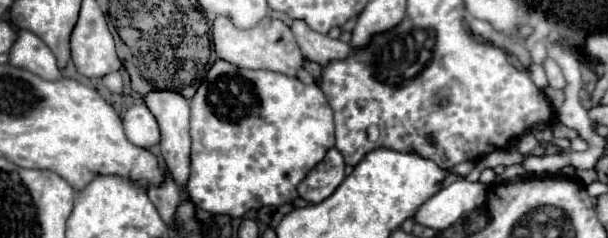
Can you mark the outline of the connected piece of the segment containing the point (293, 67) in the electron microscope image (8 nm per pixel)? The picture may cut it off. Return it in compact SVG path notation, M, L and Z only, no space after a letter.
M215 17L213 43L215 43L215 53L219 59L231 61L233 65L239 65L243 69L269 69L275 73L297 77L297 73L303 69L303 63L305 63L305 57L293 37L291 27L271 17L265 17L253 29L239 29L227 17Z

